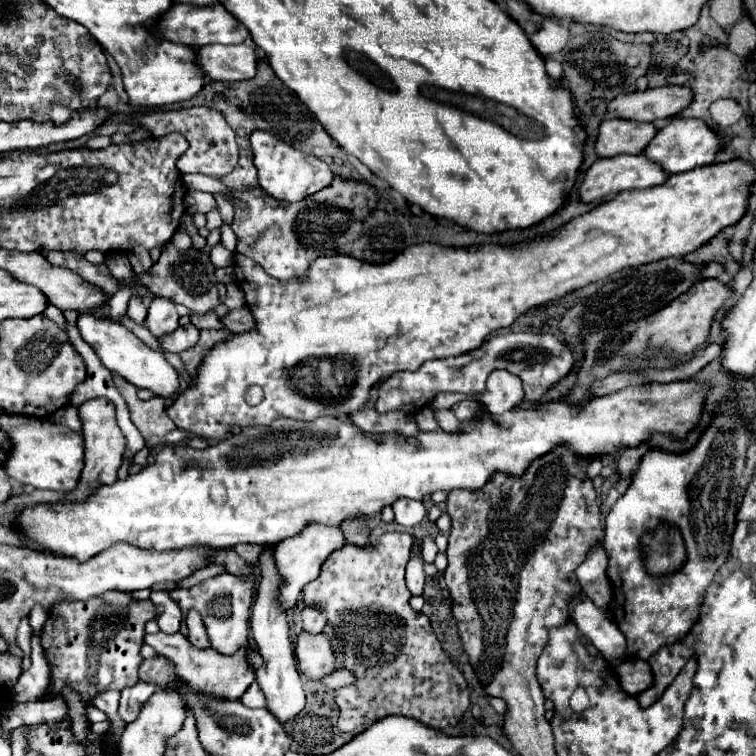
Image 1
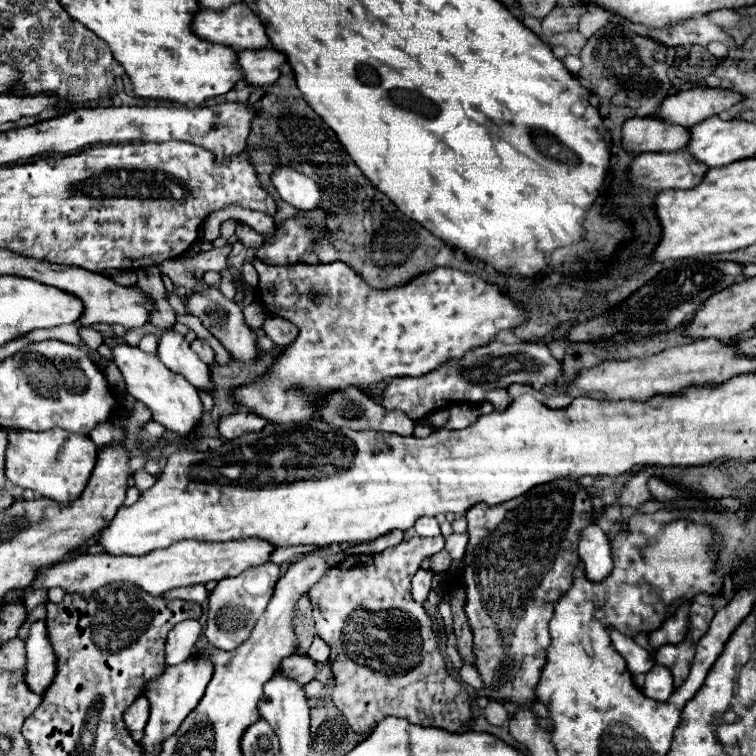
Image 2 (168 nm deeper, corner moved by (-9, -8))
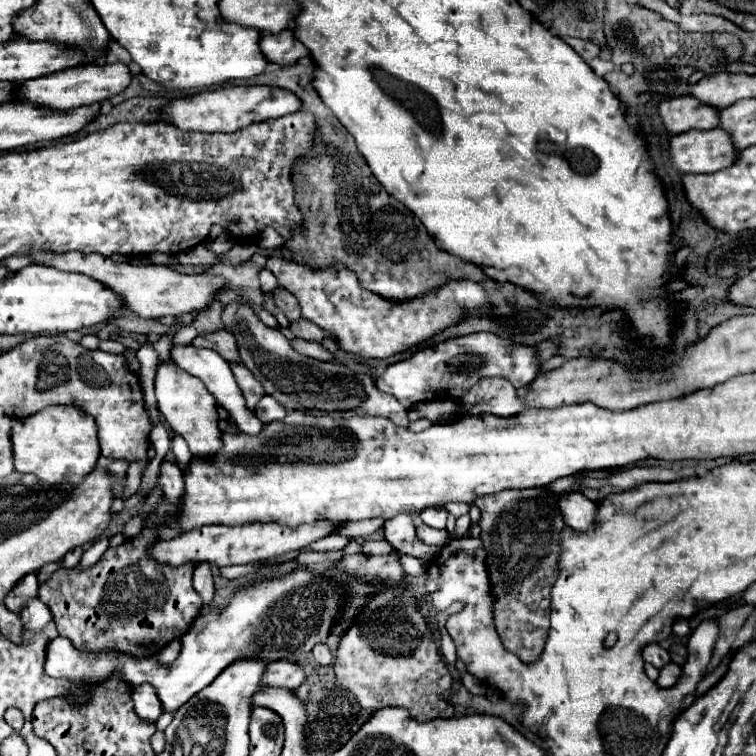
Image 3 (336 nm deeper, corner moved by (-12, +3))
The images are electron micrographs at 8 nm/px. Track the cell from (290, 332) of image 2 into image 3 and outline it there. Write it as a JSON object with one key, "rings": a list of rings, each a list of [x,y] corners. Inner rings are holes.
{"rings":[[[300,317],[296,321],[290,321],[290,331],[296,335],[296,337],[302,337],[302,339],[308,339],[308,341],[320,341],[324,337],[322,329],[316,327],[312,321]]]}

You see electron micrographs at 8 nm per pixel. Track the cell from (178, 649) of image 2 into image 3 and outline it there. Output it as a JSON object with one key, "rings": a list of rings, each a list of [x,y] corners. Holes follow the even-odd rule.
{"rings":[[[174,639],[156,657],[158,657],[158,661],[164,661],[164,665],[166,665],[168,661],[174,661],[178,657],[178,653],[180,653],[180,639]]]}

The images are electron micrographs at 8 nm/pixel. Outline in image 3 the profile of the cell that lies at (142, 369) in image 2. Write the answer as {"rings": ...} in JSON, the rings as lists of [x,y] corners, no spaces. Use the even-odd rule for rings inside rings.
{"rings":[[[160,361],[154,375],[156,399],[158,409],[166,417],[172,431],[180,433],[192,455],[194,453],[212,453],[212,449],[220,449],[220,429],[218,429],[218,413],[216,413],[216,399],[204,389],[204,383],[190,373],[184,373],[172,361]]]}

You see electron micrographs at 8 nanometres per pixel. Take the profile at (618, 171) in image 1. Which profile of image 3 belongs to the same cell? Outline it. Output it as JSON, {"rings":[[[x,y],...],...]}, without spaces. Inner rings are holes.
{"rings":[[[722,129],[686,131],[670,137],[668,155],[680,173],[716,173],[736,159],[736,149]]]}

